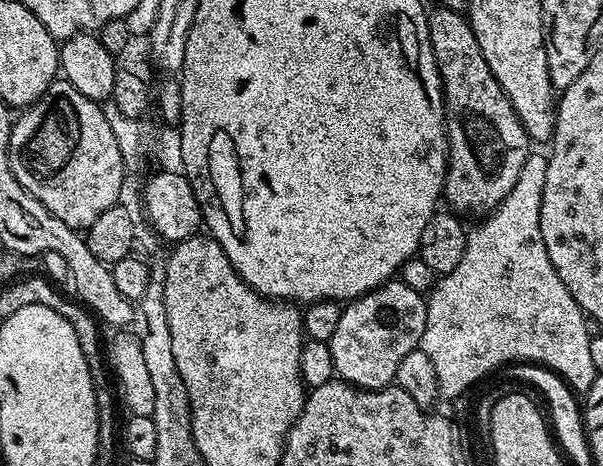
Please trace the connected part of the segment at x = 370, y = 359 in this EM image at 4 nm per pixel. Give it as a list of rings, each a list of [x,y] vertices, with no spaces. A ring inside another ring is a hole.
[[[399,278],[387,280],[382,286],[370,290],[356,300],[349,300],[343,305],[343,312],[335,327],[328,349],[332,351],[336,376],[347,384],[353,384],[357,390],[386,388],[395,381],[398,365],[410,350],[420,347],[420,339],[426,330],[427,299],[418,290],[410,290],[406,282]]]

